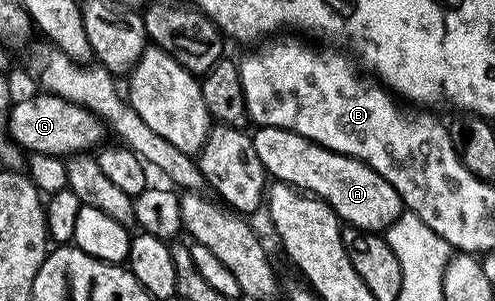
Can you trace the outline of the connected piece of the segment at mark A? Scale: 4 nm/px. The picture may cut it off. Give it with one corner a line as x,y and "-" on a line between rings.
260,127
252,138
256,157
260,157
267,176
324,200
343,224
382,233
402,216
402,198
396,189
359,159
336,153
288,129

